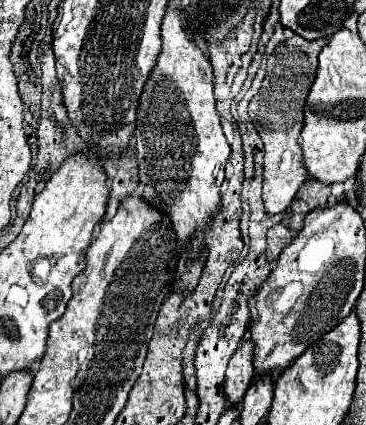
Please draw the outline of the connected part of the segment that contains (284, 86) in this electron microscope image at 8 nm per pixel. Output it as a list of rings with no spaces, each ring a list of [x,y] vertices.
[[[294,35],[280,43],[274,53],[268,57],[266,77],[262,83],[260,93],[250,101],[248,115],[258,129],[262,141],[264,141],[264,187],[262,187],[262,199],[268,213],[280,213],[290,207],[290,201],[294,199],[300,185],[306,181],[308,171],[304,167],[302,147],[298,143],[300,131],[304,129],[304,103],[310,93],[312,81],[316,77],[318,69],[318,53],[326,45],[326,39],[308,41],[300,35]]]

